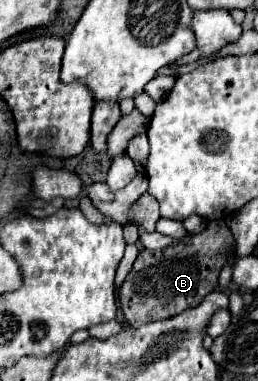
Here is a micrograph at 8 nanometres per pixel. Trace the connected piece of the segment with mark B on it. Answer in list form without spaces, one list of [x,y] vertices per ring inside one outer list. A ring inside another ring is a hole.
[[[211,222],[201,234],[187,234],[185,238],[173,242],[171,246],[163,250],[141,250],[137,256],[133,270],[127,274],[121,290],[119,290],[119,306],[125,314],[125,320],[129,326],[143,326],[151,320],[163,320],[171,318],[175,314],[181,314],[187,308],[197,306],[209,292],[215,290],[217,278],[221,268],[227,264],[227,258],[235,256],[235,236],[229,228],[223,228],[219,222]]]

